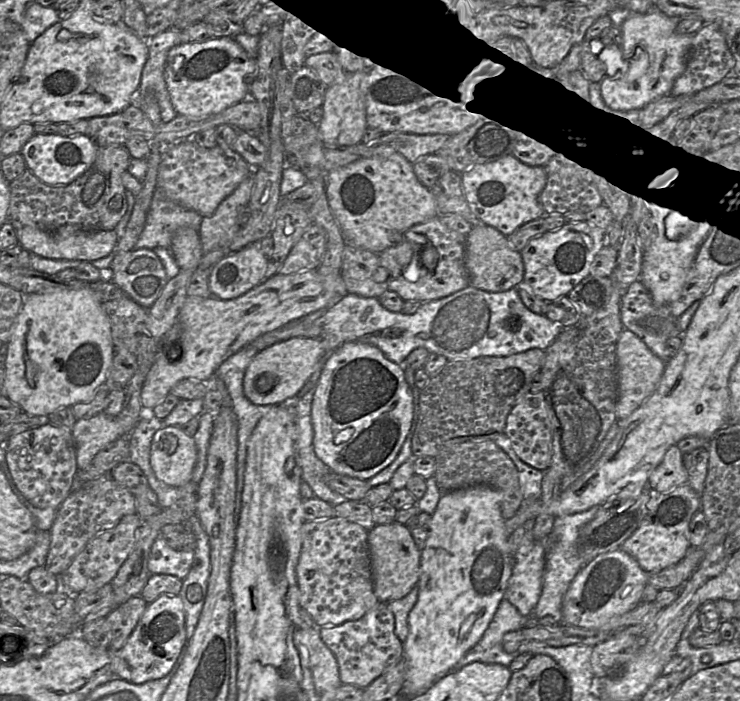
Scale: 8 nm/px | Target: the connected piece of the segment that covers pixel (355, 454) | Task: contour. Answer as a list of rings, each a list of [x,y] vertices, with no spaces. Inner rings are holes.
[[[350,341],[341,344],[326,361],[317,385],[314,389],[314,397],[312,401],[312,423],[314,431],[314,446],[317,456],[321,461],[332,471],[337,474],[347,475],[354,478],[369,480],[384,468],[389,466],[397,457],[400,452],[404,441],[406,440],[413,420],[414,406],[413,396],[409,385],[405,379],[405,369],[403,365],[397,364],[386,357],[386,355],[376,346],[368,344],[364,341]],[[352,428],[354,430],[353,435],[349,440],[336,444],[334,438],[339,431]]]

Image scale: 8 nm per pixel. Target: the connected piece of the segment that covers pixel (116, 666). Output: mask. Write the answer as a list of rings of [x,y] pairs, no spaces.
[[[162,594],[148,603],[123,647],[111,652],[114,676],[141,684],[166,676],[174,666],[186,640],[185,609],[179,596]]]

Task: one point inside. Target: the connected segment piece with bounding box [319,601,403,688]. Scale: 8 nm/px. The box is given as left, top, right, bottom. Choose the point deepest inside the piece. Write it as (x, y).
(364, 648)

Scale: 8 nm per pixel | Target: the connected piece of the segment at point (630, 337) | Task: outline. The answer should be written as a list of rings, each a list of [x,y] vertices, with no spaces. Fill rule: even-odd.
[[[626,328],[623,329],[617,343],[617,420],[630,416],[656,390],[663,376],[665,364],[635,333]]]

